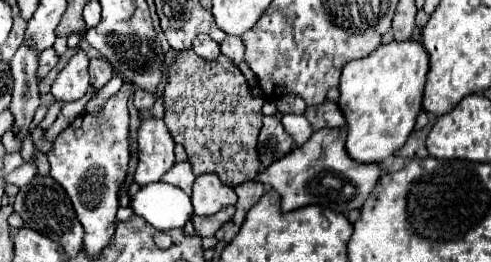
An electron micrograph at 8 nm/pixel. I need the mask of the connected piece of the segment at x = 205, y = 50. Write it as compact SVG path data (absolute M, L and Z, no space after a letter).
M198 35L198 37L194 39L194 43L192 43L192 51L194 51L198 57L202 57L202 59L212 61L214 57L220 55L220 45L218 45L214 39L206 37L206 35Z

